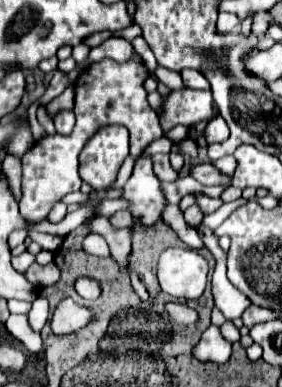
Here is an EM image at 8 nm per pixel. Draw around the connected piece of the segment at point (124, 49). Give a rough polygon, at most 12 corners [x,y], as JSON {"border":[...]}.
{"border":[[121,36],[91,48],[89,58],[69,72],[71,84],[79,72],[103,58],[127,62],[135,58],[131,42]]}

